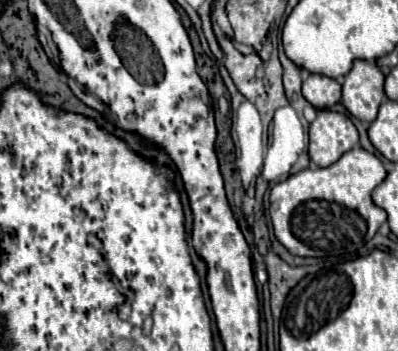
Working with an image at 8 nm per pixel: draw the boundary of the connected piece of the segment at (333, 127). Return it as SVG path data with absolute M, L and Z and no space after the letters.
M317 111L317 119L309 127L309 157L317 167L329 167L333 165L343 153L351 151L359 143L359 133L351 119L337 111Z

